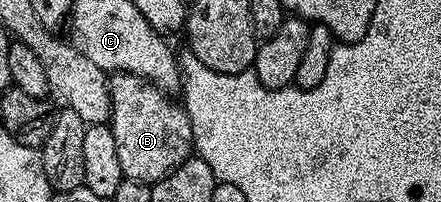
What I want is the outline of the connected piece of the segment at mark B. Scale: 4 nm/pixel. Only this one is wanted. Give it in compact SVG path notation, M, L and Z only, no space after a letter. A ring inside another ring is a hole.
M115 73L110 76L109 79L111 85L111 118L109 120L109 126L113 133L113 141L117 141L117 157L121 161L121 169L123 170L123 178L136 179L142 183L153 185L158 179L164 179L169 173L173 173L177 169L177 165L184 163L186 159L192 158L193 144L195 138L193 137L193 129L191 128L191 122L187 116L186 110L178 102L175 103L171 100L172 96L168 92L163 91L159 87L155 87L148 79L142 79L136 75L125 75L122 73Z

